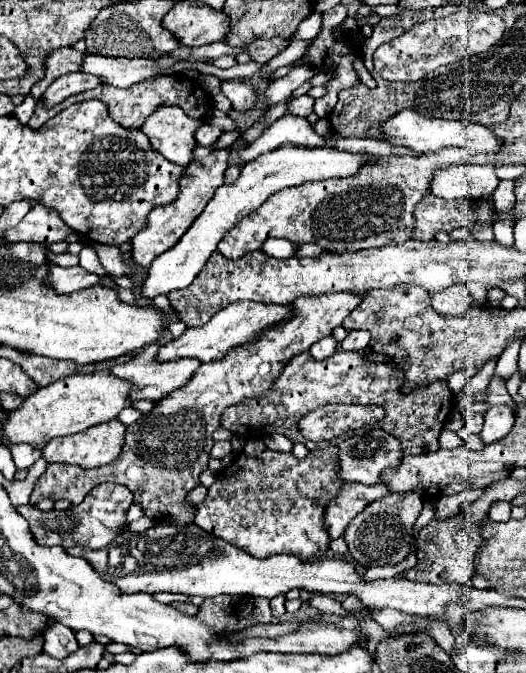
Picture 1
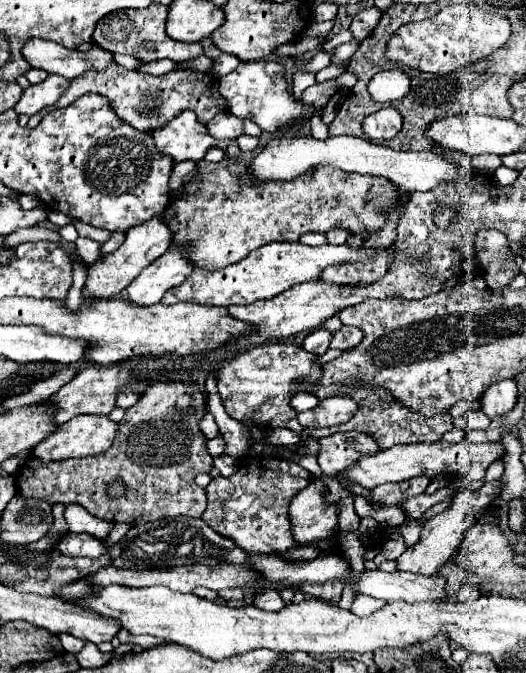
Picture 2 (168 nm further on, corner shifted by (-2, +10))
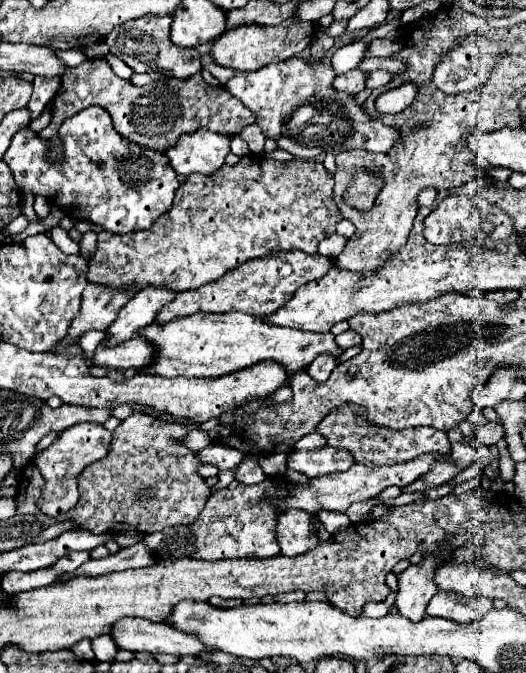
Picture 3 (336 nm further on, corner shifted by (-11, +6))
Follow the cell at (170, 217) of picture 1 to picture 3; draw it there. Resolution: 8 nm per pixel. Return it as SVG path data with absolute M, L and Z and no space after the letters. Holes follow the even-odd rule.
M86 286L82 294L80 314L72 320L68 334L58 342L60 346L70 346L80 342L80 338L90 330L106 330L118 316L120 308L132 298L130 292L110 292L104 286Z

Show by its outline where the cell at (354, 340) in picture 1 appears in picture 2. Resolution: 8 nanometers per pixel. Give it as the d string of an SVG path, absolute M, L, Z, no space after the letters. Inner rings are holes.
M341 326L341 328L333 334L333 338L331 338L331 348L351 350L351 348L355 348L361 340L363 340L363 332L361 332L359 328Z

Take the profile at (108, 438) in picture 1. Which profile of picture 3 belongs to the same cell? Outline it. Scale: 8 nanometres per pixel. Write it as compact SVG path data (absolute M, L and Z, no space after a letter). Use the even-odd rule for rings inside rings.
M84 422L84 424L76 424L76 426L70 426L68 430L60 432L58 438L46 450L42 450L40 454L34 456L34 466L44 476L44 490L42 490L40 498L36 500L36 506L42 514L56 518L76 506L76 502L78 502L78 488L76 488L78 474L80 474L80 470L84 470L86 466L90 466L92 462L96 462L108 454L106 448L108 448L110 438L112 438L112 434L104 426Z

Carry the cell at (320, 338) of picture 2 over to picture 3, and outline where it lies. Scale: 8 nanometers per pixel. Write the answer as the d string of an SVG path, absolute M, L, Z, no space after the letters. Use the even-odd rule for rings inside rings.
M316 358L316 362L312 362L312 366L306 372L312 376L312 380L326 382L330 372L334 370L334 366L336 366L336 362L332 362L332 358Z

